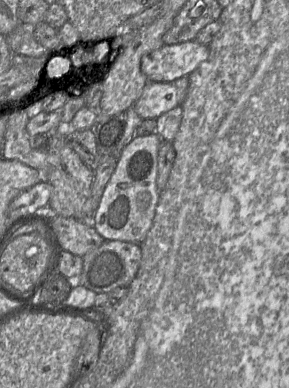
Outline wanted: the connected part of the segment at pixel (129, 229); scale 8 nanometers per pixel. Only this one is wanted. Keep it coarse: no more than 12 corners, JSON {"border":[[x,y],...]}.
{"border":[[157,134],[135,136],[91,225],[140,244],[159,202]]}

